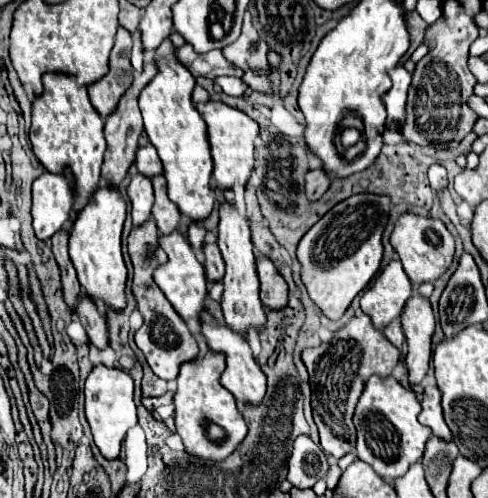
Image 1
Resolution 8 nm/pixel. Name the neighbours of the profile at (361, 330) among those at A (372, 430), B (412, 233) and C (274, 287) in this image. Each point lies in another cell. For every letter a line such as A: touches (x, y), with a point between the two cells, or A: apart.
A: touches (357, 402)
B: apart
C: apart

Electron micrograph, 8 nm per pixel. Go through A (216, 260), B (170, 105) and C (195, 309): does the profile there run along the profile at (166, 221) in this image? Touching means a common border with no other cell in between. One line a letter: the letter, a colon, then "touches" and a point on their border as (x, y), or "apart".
A: apart
B: touches (169, 197)
C: touches (168, 233)

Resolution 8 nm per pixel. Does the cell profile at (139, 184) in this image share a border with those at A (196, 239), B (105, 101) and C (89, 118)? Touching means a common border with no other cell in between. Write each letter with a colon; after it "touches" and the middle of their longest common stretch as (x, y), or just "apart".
A: apart
B: apart
C: apart

